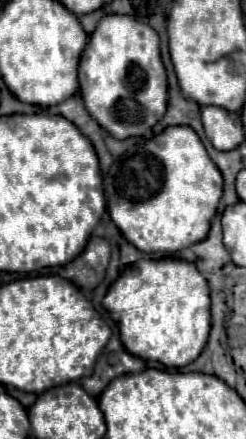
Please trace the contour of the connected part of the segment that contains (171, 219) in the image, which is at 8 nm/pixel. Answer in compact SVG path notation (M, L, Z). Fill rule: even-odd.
M168 127L162 135L136 145L116 159L104 177L104 189L110 217L128 243L144 253L174 253L206 239L222 197L222 175L216 171L216 165L208 159L204 145L190 127Z

